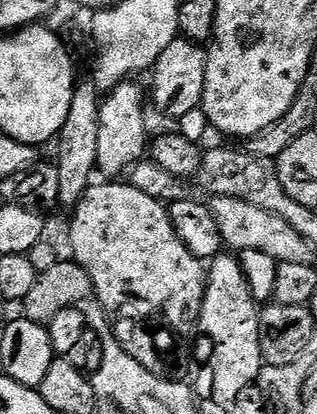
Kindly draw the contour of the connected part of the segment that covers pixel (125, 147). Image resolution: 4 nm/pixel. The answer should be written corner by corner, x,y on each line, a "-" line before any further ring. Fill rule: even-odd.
136,80
120,82
113,90
103,95
98,112
98,160
97,171
108,180
127,175
137,162
145,157
150,146
148,122
144,119
146,94
140,91
-
124,174
124,175
120,175

